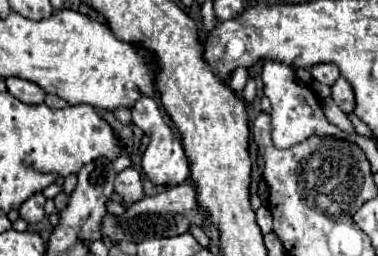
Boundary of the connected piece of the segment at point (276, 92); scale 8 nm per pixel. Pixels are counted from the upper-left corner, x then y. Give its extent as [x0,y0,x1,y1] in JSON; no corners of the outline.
[263,61,347,149]

